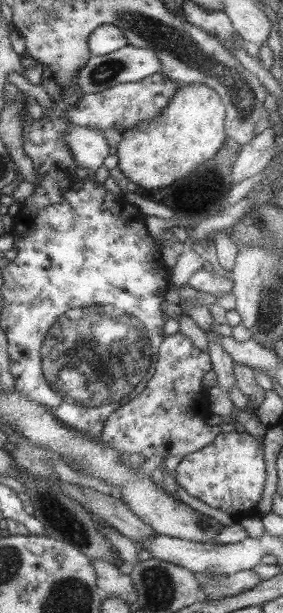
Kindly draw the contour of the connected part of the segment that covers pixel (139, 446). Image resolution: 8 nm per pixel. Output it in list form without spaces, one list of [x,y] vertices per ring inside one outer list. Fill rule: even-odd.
[[[181,332],[166,335],[158,351],[158,360],[154,367],[154,376],[147,385],[129,403],[116,409],[105,421],[102,439],[107,448],[113,448],[119,454],[137,454],[149,461],[152,457],[170,456],[183,460],[187,455],[195,453],[215,440],[221,432],[218,425],[209,425],[207,419],[212,416],[209,410],[206,388],[201,382],[205,373],[212,370],[210,355],[194,346],[192,339]]]

